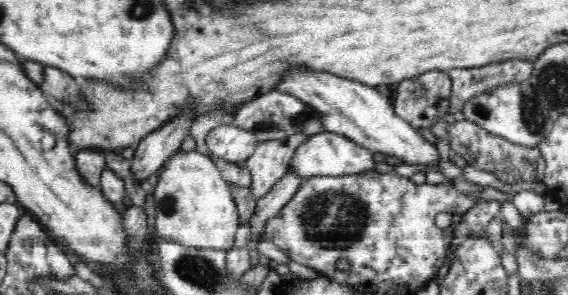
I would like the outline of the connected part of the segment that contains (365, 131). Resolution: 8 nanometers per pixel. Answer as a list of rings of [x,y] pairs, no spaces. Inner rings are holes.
[[[303,66],[291,68],[281,82],[275,84],[273,91],[292,92],[307,104],[312,104],[317,111],[322,112],[326,131],[345,136],[372,152],[383,152],[386,156],[403,158],[407,164],[437,164],[431,170],[439,170],[441,164],[435,146],[424,140],[409,123],[396,114],[391,100],[381,94],[376,87],[362,85],[359,82],[345,81],[341,77],[322,72],[311,72]]]

